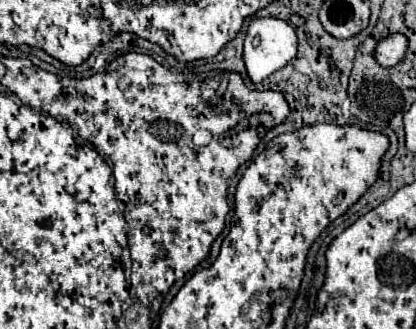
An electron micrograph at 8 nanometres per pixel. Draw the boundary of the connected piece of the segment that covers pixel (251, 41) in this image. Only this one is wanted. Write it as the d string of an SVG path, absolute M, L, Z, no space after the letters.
M272 17L252 19L246 31L246 39L244 39L244 63L246 63L246 71L252 83L260 83L262 79L270 77L274 71L290 63L296 57L296 45L298 45L296 33L286 21L272 19Z

